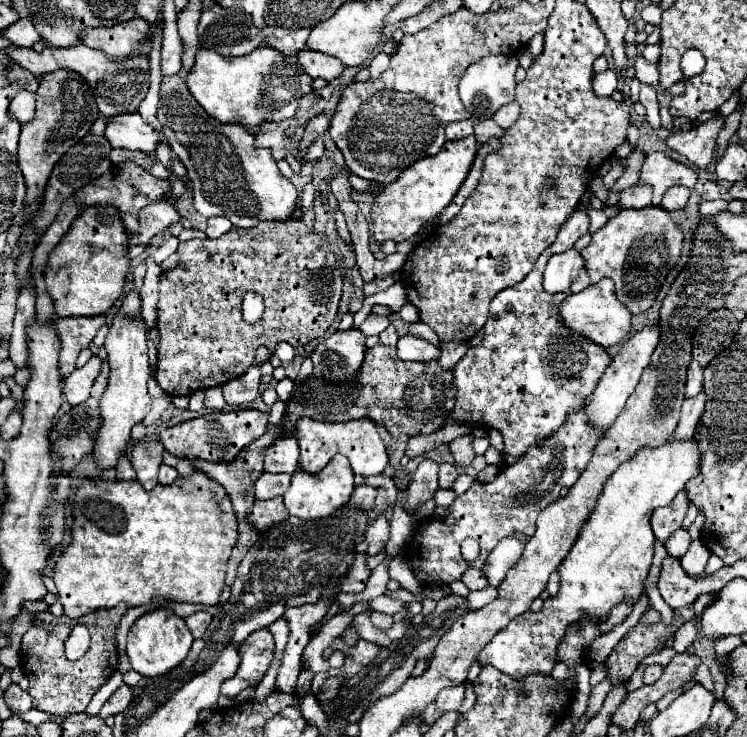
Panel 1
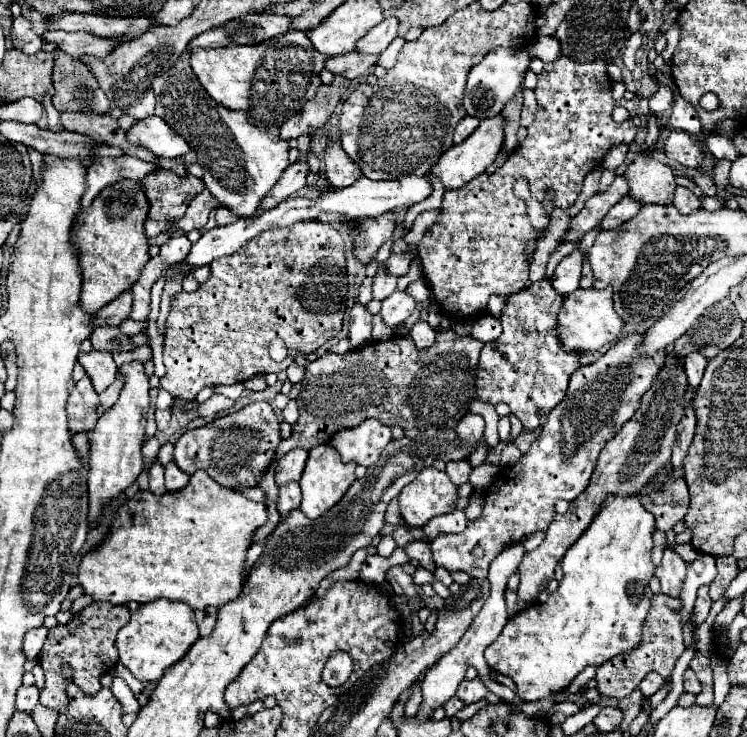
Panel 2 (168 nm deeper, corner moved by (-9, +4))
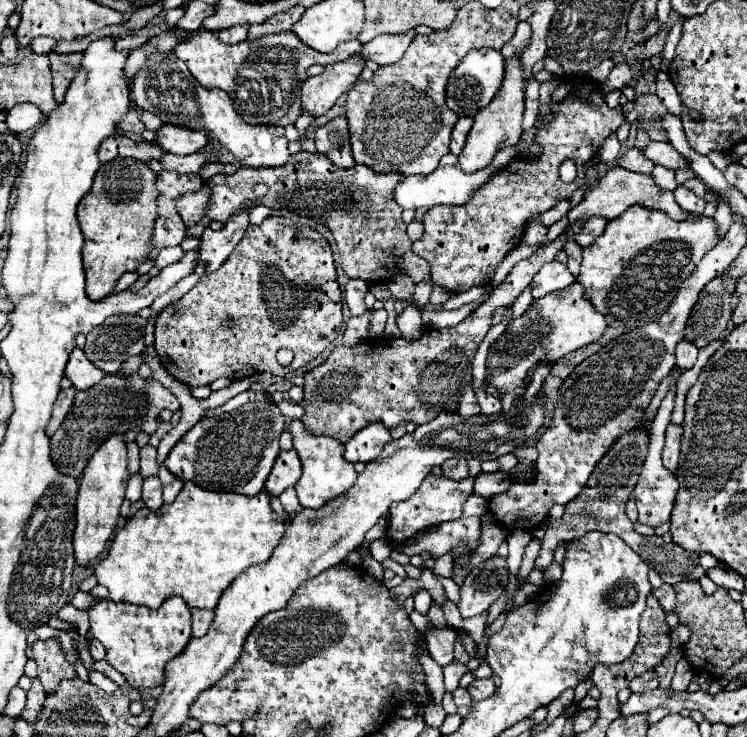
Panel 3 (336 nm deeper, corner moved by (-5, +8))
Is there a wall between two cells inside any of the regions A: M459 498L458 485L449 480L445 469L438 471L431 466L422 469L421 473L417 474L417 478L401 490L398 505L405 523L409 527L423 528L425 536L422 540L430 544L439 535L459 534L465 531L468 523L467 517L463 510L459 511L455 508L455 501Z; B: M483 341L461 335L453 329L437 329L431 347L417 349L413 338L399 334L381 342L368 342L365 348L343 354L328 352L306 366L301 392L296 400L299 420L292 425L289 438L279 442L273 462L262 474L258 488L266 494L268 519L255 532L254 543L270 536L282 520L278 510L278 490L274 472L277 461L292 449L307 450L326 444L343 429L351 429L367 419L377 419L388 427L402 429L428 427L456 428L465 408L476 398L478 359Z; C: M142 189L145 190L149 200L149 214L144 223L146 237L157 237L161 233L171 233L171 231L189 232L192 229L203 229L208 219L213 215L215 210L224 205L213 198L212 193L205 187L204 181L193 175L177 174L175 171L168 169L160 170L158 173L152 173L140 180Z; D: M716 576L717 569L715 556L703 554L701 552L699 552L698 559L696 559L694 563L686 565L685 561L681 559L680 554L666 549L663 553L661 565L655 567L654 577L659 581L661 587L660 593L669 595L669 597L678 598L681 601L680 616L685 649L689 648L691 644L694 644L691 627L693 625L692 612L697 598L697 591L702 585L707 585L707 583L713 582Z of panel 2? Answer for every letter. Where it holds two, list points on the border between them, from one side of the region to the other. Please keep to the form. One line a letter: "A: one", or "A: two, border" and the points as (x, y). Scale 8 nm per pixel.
A: two, border (456, 510), (438, 514), (421, 527)
B: one
C: two, border (205, 188), (188, 204), (183, 214), (170, 225), (171, 230)
D: two, border (688, 565), (685, 569), (685, 577), (678, 597)

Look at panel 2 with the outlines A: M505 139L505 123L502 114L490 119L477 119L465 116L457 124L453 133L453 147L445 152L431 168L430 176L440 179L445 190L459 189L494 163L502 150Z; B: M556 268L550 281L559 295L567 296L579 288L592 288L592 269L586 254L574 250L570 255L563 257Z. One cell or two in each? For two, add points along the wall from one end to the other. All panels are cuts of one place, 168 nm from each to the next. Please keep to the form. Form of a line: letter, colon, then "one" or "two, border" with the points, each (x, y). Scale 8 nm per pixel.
A: two, border (480, 120), (479, 124), (470, 134), (459, 144), (454, 144)
B: two, border (585, 259), (581, 263), (580, 287)

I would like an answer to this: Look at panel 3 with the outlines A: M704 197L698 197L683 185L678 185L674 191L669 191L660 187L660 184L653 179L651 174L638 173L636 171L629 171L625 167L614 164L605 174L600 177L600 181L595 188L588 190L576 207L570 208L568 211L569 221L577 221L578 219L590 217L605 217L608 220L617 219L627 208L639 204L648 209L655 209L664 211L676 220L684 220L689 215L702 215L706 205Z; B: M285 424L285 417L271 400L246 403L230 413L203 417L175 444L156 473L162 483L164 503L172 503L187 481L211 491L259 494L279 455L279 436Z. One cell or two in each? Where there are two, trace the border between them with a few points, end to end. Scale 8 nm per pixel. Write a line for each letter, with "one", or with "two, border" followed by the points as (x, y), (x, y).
A: two, border (672, 191), (675, 202), (688, 215)
B: two, border (163, 464), (174, 474), (184, 481)

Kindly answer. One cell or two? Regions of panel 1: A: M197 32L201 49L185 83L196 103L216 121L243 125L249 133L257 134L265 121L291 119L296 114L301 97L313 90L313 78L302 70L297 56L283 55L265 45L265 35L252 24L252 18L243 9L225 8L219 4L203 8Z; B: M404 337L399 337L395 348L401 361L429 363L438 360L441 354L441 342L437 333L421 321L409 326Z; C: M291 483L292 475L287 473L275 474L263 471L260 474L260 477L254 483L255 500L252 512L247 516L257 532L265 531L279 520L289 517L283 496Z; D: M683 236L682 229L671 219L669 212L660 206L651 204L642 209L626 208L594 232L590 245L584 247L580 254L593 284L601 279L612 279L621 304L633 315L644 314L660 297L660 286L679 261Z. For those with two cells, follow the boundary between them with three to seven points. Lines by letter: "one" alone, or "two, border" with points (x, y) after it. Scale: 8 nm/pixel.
A: two, border (263, 44), (246, 54), (232, 56), (201, 48)
B: two, border (406, 334), (423, 338), (438, 347)
C: two, border (282, 496), (277, 495), (271, 498), (255, 499)
D: one

